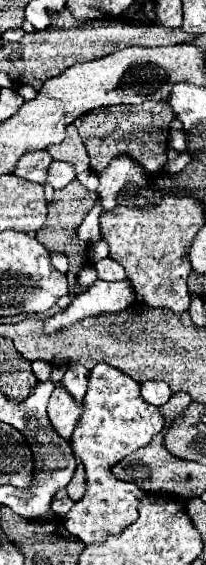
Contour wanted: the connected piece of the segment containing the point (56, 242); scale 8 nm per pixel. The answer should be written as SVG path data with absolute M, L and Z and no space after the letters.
M74 179L72 183L68 183L68 187L64 189L58 189L54 191L54 201L48 205L48 219L46 219L46 225L36 233L36 239L48 249L48 251L58 251L58 253L64 253L68 259L70 259L70 269L68 269L68 283L70 283L70 291L76 293L84 293L86 289L78 289L76 285L76 277L78 277L78 271L86 265L90 265L90 257L86 255L88 251L88 245L86 241L80 241L76 237L76 229L82 225L84 217L92 211L92 207L96 205L96 191L88 191L78 179Z

